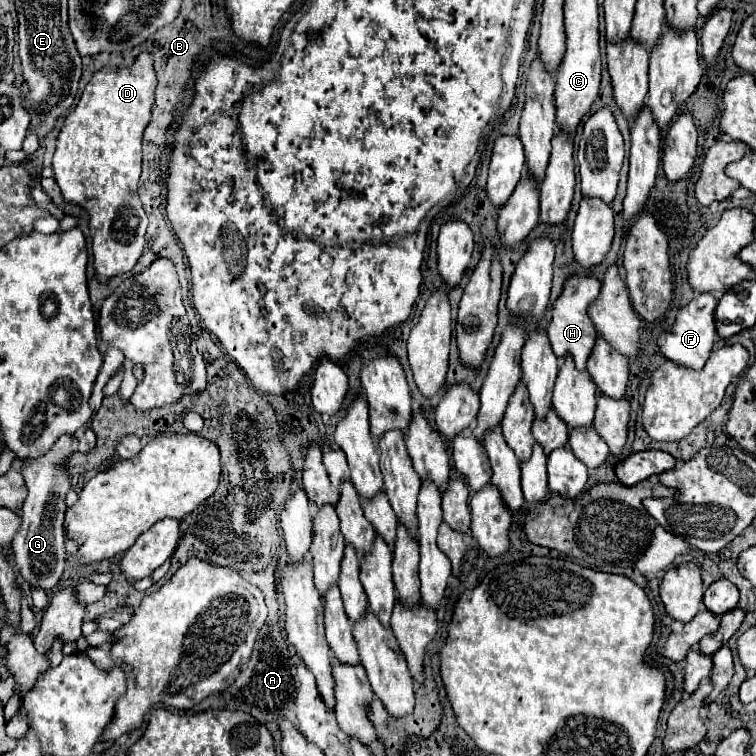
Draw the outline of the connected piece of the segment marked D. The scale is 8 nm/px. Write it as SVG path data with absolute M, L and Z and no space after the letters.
M141 53L137 57L137 61L133 61L133 65L129 67L119 67L119 69L101 69L97 71L91 81L87 83L77 107L67 115L63 127L61 127L61 133L57 137L57 149L55 149L55 155L53 155L53 179L57 181L61 193L63 193L63 199L67 203L75 203L79 207L83 207L87 213L89 213L89 233L91 233L91 239L93 239L93 267L95 267L95 273L97 273L97 281L99 283L107 283L111 277L115 275L123 275L123 273L129 273L133 271L133 267L137 265L139 257L141 257L141 251L143 251L143 237L145 237L145 229L147 229L147 215L143 211L143 205L139 201L139 195L137 195L137 183L139 183L139 175L141 175L141 141L143 141L143 129L147 127L149 119L151 119L151 109L153 109L153 103L155 103L155 97L153 97L153 91L155 91L155 85L157 85L157 79L155 79L155 69L153 69L153 63L151 63L151 55L149 53Z

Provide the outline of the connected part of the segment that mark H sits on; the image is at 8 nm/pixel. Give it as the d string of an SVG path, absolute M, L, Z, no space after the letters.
M575 273L573 277L569 277L565 281L561 295L553 303L551 325L547 327L553 351L555 351L557 357L571 355L577 369L585 369L587 357L589 357L589 353L591 353L591 349L595 345L595 339L597 339L595 325L587 315L587 307L597 299L599 289L601 289L601 281L597 281L595 275L591 275L591 273Z

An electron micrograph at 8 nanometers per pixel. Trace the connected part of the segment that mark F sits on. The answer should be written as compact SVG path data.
M701 293L699 297L691 299L685 307L681 307L677 317L675 317L675 323L657 337L657 351L659 351L659 355L663 355L665 359L673 361L679 367L701 369L705 365L705 361L709 359L713 341L717 337L715 317L713 317L715 305L717 305L717 299L711 293Z

